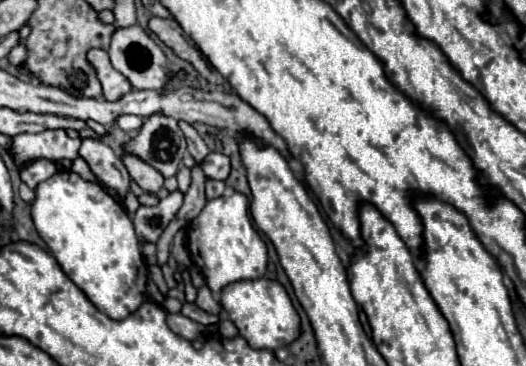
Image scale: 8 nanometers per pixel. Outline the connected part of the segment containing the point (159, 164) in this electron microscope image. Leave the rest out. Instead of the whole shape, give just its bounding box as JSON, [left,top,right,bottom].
[124,112,186,178]

